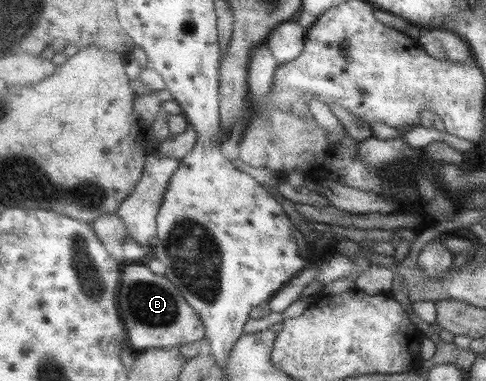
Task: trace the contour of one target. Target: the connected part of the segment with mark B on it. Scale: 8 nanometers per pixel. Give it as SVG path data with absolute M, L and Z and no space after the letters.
M140 261L125 263L121 273L120 315L125 321L129 347L140 353L147 349L178 348L204 338L205 327L199 313L172 280L153 274Z

